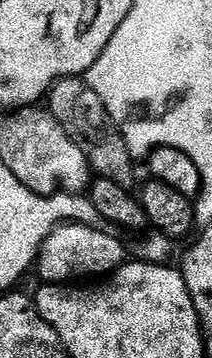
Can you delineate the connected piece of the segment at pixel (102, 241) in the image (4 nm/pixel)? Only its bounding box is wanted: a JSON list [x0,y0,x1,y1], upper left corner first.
[34,223,126,284]

